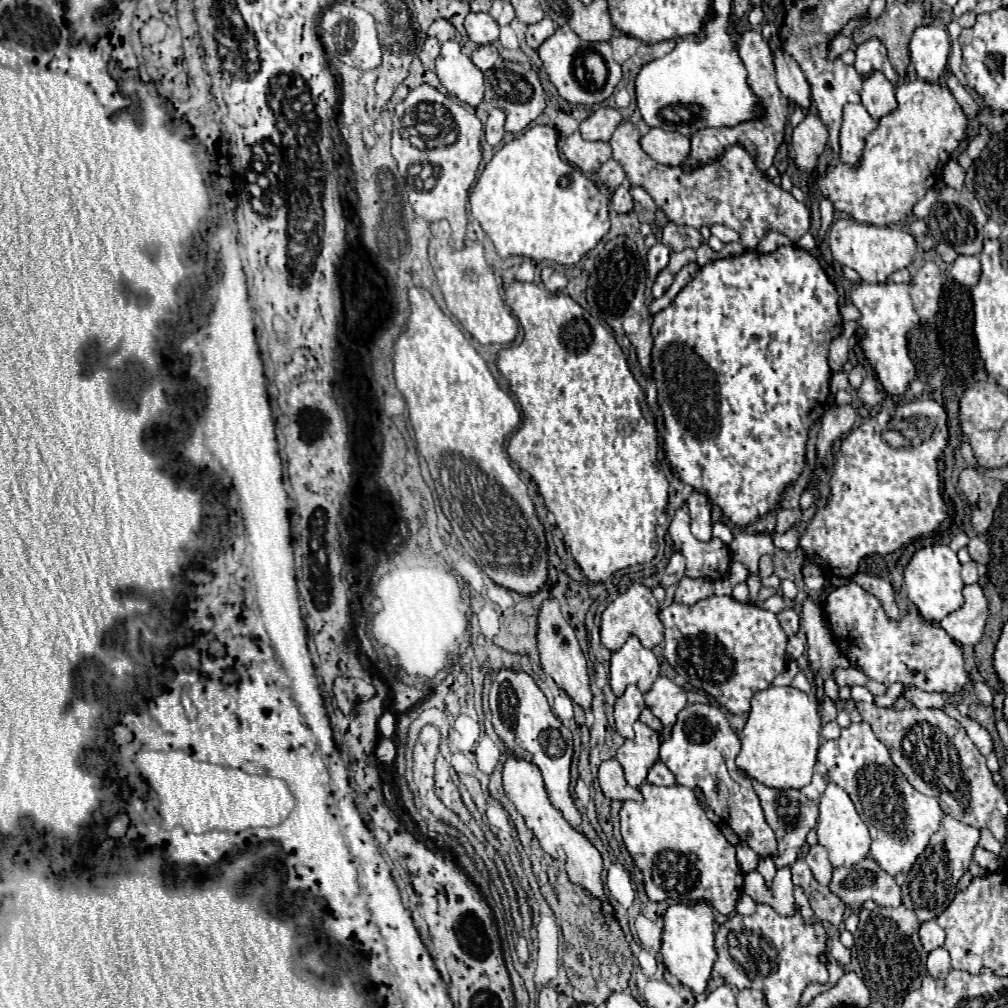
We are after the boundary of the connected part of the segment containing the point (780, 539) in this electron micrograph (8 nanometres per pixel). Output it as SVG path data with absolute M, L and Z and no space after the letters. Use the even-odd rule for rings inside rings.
M794 525L788 533L776 535L776 537L774 537L774 545L780 547L780 549L786 549L786 551L796 549L796 547L798 547L798 539L800 539L800 531L802 531L802 527L800 527L800 525Z

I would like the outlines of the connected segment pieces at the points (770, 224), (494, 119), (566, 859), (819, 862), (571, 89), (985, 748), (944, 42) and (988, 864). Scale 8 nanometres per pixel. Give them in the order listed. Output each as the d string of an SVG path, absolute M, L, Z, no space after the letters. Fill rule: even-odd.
M624 121L624 125L620 125L620 129L616 129L616 133L612 135L612 141L610 141L610 147L612 147L612 159L616 159L624 171L626 171L626 177L632 185L640 185L644 187L654 203L666 213L666 217L678 225L690 225L694 229L700 229L700 227L712 227L716 223L722 223L730 229L734 229L738 235L740 235L740 243L746 251L754 251L758 247L758 243L764 239L766 233L770 231L778 231L778 233L784 233L786 237L792 237L792 241L798 241L802 235L808 233L810 229L810 211L804 203L796 201L788 191L784 191L782 187L776 187L766 173L762 173L756 163L752 161L752 157L740 147L740 145L734 145L730 149L726 149L726 153L712 161L712 163L706 163L706 165L700 165L692 171L684 171L682 167L668 167L668 165L660 165L656 163L650 155L646 155L640 147L640 131L636 129L636 125L632 125L630 121Z
M492 109L490 115L488 115L488 121L484 125L486 129L486 141L490 145L498 145L504 137L504 121L506 121L506 115L502 109Z
M508 755L508 761L504 763L504 791L506 791L508 799L516 805L516 809L522 813L526 825L532 829L532 833L540 841L542 849L554 861L564 865L564 871L566 871L568 879L574 885L586 889L592 897L600 899L604 915L616 917L616 911L610 905L610 901L608 901L608 897L604 893L604 885L602 885L602 855L598 853L598 849L580 831L572 829L564 821L564 817L560 817L560 811L556 811L550 805L546 789L544 789L542 775L540 775L540 769L536 769L536 765L528 763L528 761L522 761L522 759L516 759L516 757Z
M814 845L810 849L810 853L806 855L806 863L810 865L816 881L820 881L820 885L830 885L832 881L832 863L828 861L828 855L826 855L826 849L822 845Z
M568 25L558 27L556 33L554 33L552 37L548 37L548 39L538 47L538 55L540 55L540 59L542 59L544 67L546 67L546 73L548 73L550 81L556 85L560 97L564 97L568 103L574 103L574 105L594 105L594 103L602 103L602 101L606 101L606 99L612 95L614 87L616 87L618 81L622 79L622 69L620 69L620 65L612 59L612 47L610 47L610 43L596 43L596 45L594 45L594 51L604 57L606 67L608 67L608 79L606 79L606 83L604 83L602 89L584 87L584 85L576 79L576 75L574 75L574 61L576 61L578 53L582 53L584 49L590 49L590 47L592 47L592 45L588 45L586 41L582 41Z
M950 701L944 703L944 713L948 713L950 717L954 717L954 719L956 719L964 729L966 729L968 737L976 743L976 747L978 747L984 755L988 755L988 753L992 751L992 739L990 739L988 731L986 731L978 721L970 719L970 717L964 717L964 715L956 709L956 705L950 703Z
M922 25L912 33L910 59L920 79L938 81L946 69L950 37L942 25Z
M976 847L976 851L974 851L974 861L976 861L980 867L988 869L988 871L998 871L998 869L1000 869L998 855L994 855L994 853L990 853L990 851L982 849L982 847Z

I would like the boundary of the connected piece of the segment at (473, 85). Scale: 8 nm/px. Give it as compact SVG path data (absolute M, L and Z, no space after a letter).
M456 41L442 43L440 57L436 59L436 75L446 91L462 103L478 107L484 101L482 71L462 53Z

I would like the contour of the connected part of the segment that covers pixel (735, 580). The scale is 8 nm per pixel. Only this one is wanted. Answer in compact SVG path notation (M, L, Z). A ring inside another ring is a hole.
M734 561L734 563L730 565L728 579L730 579L730 583L732 583L732 585L738 585L738 583L748 581L748 577L750 577L750 575L752 575L752 573L750 573L742 563L738 563L738 561Z

